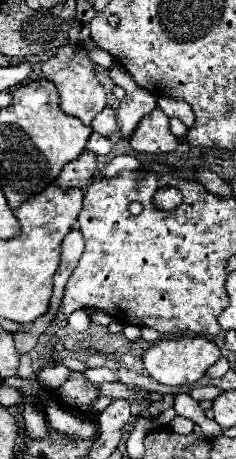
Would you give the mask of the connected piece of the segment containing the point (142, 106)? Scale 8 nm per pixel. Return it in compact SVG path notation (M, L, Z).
M113 67L113 69L109 69L109 75L117 85L121 85L127 91L127 95L121 101L121 107L117 111L117 121L121 127L121 135L129 139L133 135L133 131L137 129L139 121L157 107L157 99L151 93L147 93L147 89L139 87L133 81L133 77L127 73L127 69Z

